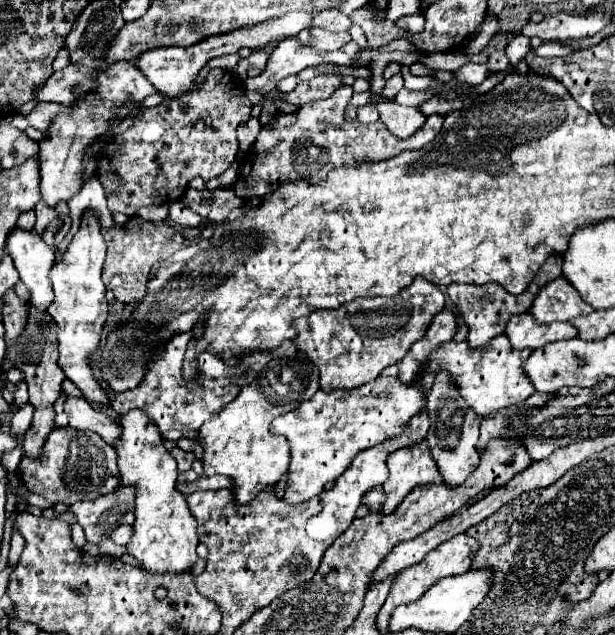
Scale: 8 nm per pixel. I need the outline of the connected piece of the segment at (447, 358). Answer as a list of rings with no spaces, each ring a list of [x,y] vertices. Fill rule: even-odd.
[[[497,335],[487,345],[471,349],[464,342],[449,341],[445,347],[439,347],[429,357],[429,369],[441,371],[447,367],[451,373],[455,385],[459,387],[459,393],[465,397],[467,405],[481,417],[491,415],[493,411],[499,411],[503,407],[509,407],[513,403],[525,401],[531,393],[535,393],[535,387],[531,387],[531,381],[527,379],[527,373],[523,371],[523,363],[531,355],[531,349],[515,351],[507,339],[507,335]]]

